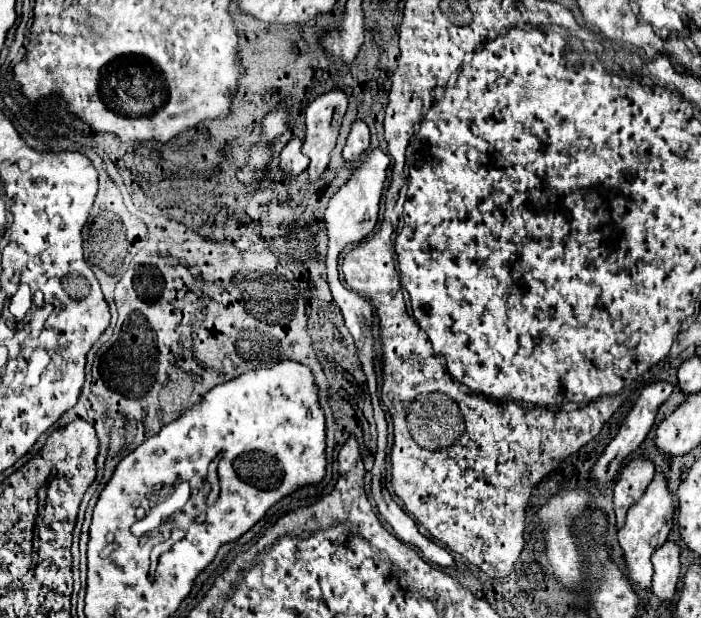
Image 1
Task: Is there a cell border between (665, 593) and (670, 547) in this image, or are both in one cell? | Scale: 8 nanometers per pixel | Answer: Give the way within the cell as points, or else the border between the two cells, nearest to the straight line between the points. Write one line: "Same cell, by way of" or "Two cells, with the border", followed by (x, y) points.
Same cell, by way of (672, 566)

